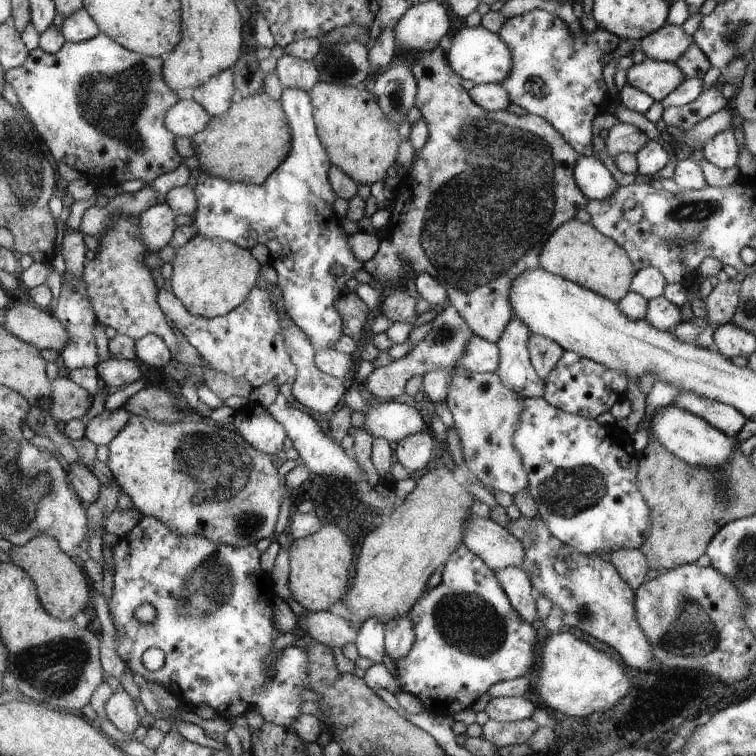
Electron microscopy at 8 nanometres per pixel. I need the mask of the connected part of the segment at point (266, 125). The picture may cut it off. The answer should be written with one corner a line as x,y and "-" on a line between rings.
265,91
243,98
242,102
233,102
231,109
224,116
212,117
206,128
192,136
194,154
200,161
201,172
212,176
222,176
230,182
259,185
267,180
284,161
292,150
292,130
288,126
287,115
284,114
282,103
272,100

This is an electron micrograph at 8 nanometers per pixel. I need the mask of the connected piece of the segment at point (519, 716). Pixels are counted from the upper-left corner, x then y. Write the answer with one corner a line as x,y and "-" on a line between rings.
492,697
485,712
489,718
500,722
523,721
532,718
537,706
522,697

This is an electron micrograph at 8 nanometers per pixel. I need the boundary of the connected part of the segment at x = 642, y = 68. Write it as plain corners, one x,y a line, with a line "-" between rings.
644,59
640,63
634,63
626,71
627,83
642,90
655,101
662,101
686,79
687,76
676,63
656,59

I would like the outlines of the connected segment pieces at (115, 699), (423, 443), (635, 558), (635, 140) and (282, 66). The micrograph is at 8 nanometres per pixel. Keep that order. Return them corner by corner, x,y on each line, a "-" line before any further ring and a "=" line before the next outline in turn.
118,689
117,692
112,693
106,702
105,709
108,720
124,734
132,735
140,726
141,719
136,712
136,704
123,689
=
426,430
411,434
397,442
393,453
395,460
413,473
420,472
428,466
432,458
432,450
434,450
434,440
=
621,548
610,553
612,566
616,567
624,582
636,590
646,580
647,555
640,549
=
616,123
606,134
604,148
612,157
620,153
635,155
650,139
634,124
=
284,55
277,59
276,73
283,88
298,88
308,92
320,75
313,60

